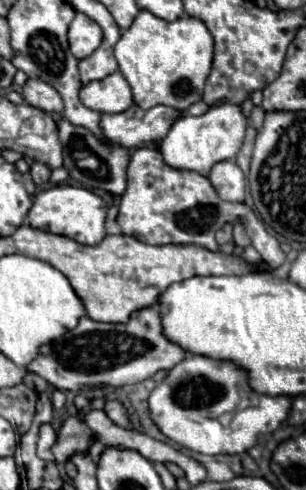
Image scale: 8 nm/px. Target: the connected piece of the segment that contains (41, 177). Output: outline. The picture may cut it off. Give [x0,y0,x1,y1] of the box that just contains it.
[30,163,50,187]

